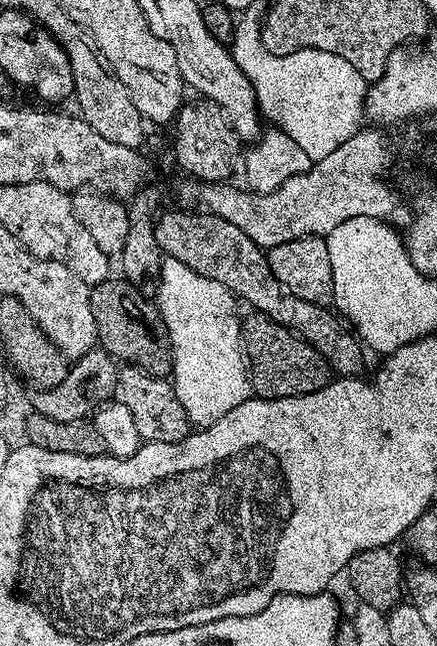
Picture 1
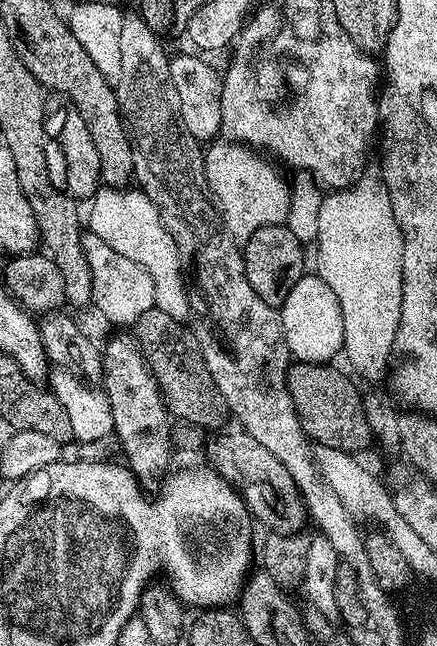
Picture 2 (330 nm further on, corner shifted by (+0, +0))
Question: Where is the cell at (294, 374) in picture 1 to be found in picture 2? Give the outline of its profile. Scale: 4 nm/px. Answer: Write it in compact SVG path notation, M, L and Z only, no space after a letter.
M296 362L288 370L288 389L294 402L294 410L302 422L302 430L309 441L330 446L337 450L360 454L364 447L373 443L373 434L363 412L361 389L352 385L353 377L347 371L339 372L327 364Z

